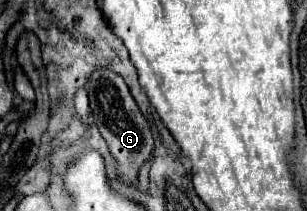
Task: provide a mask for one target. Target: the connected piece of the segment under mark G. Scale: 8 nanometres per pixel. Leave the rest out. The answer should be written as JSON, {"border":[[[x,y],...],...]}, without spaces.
{"border":[[[97,67],[91,73],[85,89],[89,93],[91,115],[93,115],[95,123],[99,125],[99,131],[109,145],[109,151],[119,161],[119,175],[127,183],[133,183],[137,179],[139,167],[151,157],[151,151],[153,151],[153,137],[151,137],[149,123],[145,121],[135,99],[131,97],[127,83],[123,81],[121,75],[115,75],[115,71],[111,71],[107,67]]]}

